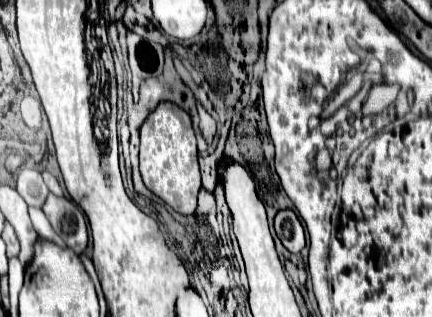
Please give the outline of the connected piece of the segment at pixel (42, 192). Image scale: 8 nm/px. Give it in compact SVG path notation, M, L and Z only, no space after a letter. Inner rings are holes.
M22 167L18 171L18 193L30 207L42 207L48 197L48 187L42 179L42 173L30 167Z

